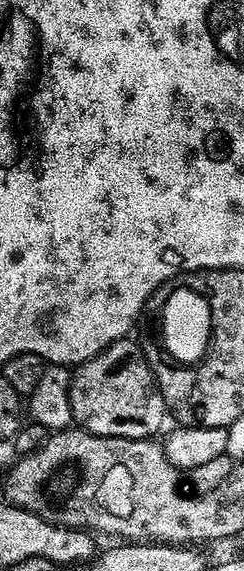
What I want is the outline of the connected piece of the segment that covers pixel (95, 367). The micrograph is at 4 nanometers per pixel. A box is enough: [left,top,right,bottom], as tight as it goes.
[70,336,168,439]

